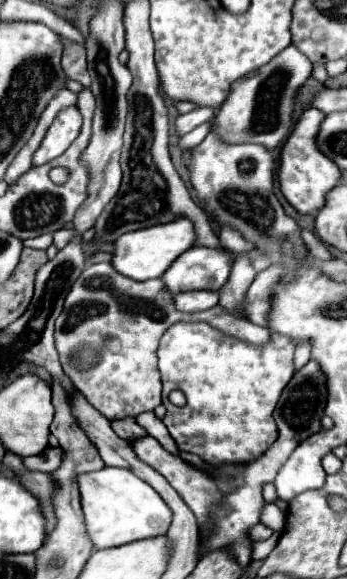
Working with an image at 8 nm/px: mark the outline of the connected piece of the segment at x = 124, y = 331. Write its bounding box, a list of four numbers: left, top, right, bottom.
[55,263,271,419]

